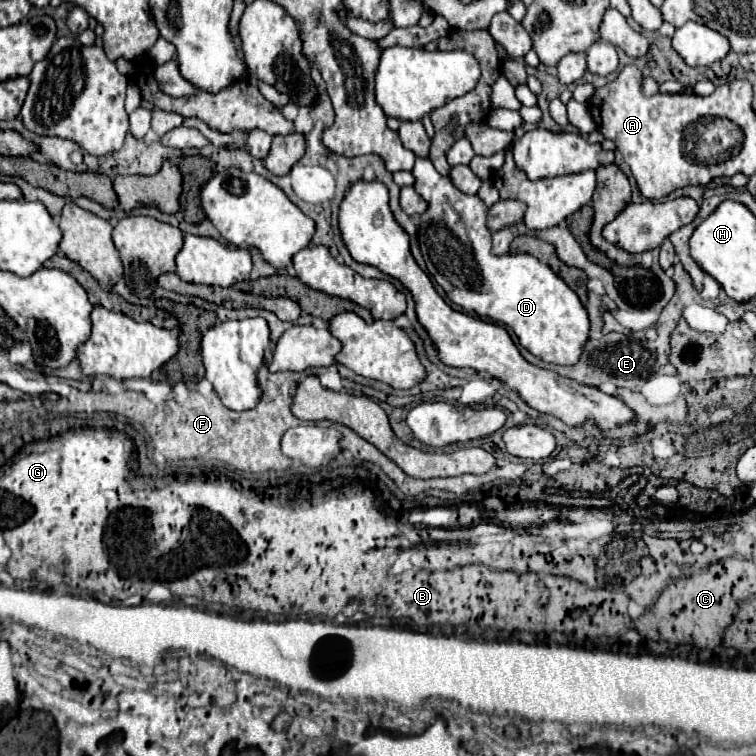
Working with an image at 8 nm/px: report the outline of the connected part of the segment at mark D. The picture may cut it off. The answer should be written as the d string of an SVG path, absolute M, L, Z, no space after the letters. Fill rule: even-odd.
M429 158L415 160L413 176L417 178L415 190L423 196L425 202L429 202L429 210L421 216L419 224L419 248L423 252L429 274L447 292L447 296L449 298L453 296L457 304L461 304L469 312L477 312L477 316L481 318L491 318L499 324L511 326L521 346L525 346L533 356L541 358L543 362L561 364L561 366L573 366L575 362L579 362L579 354L583 352L583 346L589 338L589 316L579 296L547 264L539 262L535 256L529 254L515 254L515 256L505 254L501 258L491 256L492 233L485 224L487 206L479 196L467 196L459 188L455 188L449 178L437 172ZM447 200L467 228L467 235L475 250L475 258L479 258L477 266L475 262L463 262L467 260L465 256L451 256L451 258L461 258L451 262L449 256L439 258L441 248L435 222L439 216L439 202Z

